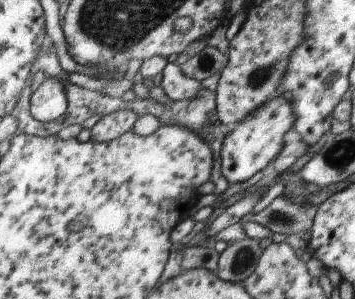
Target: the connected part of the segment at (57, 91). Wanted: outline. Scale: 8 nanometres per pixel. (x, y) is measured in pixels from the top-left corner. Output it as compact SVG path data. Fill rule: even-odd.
M65 76L60 78L46 78L36 91L31 94L29 112L37 122L48 123L54 121L65 113L68 100L63 82Z

